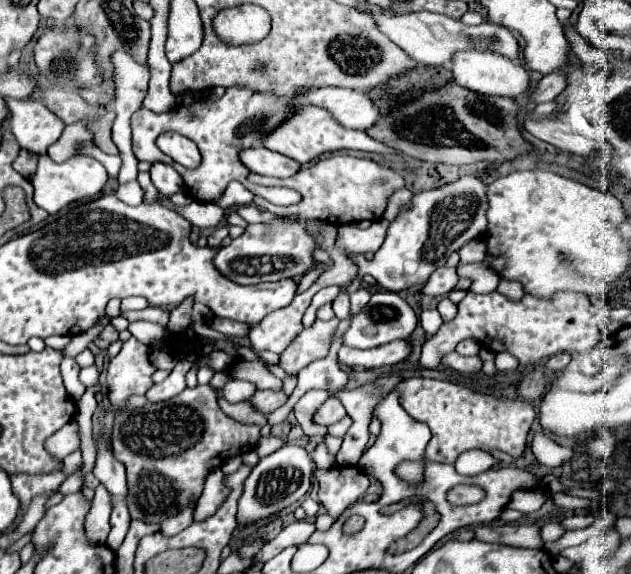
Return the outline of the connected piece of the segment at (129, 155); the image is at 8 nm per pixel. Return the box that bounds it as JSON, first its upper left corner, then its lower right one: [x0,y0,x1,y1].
[111,51,149,183]

